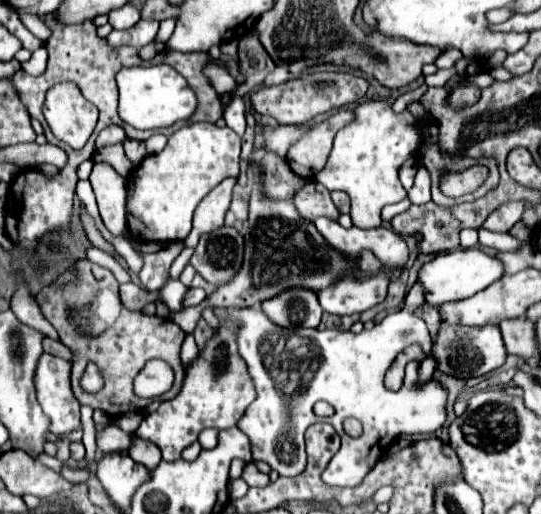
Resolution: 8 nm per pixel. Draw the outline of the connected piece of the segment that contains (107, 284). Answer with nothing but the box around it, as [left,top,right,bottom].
[36,260,184,416]

